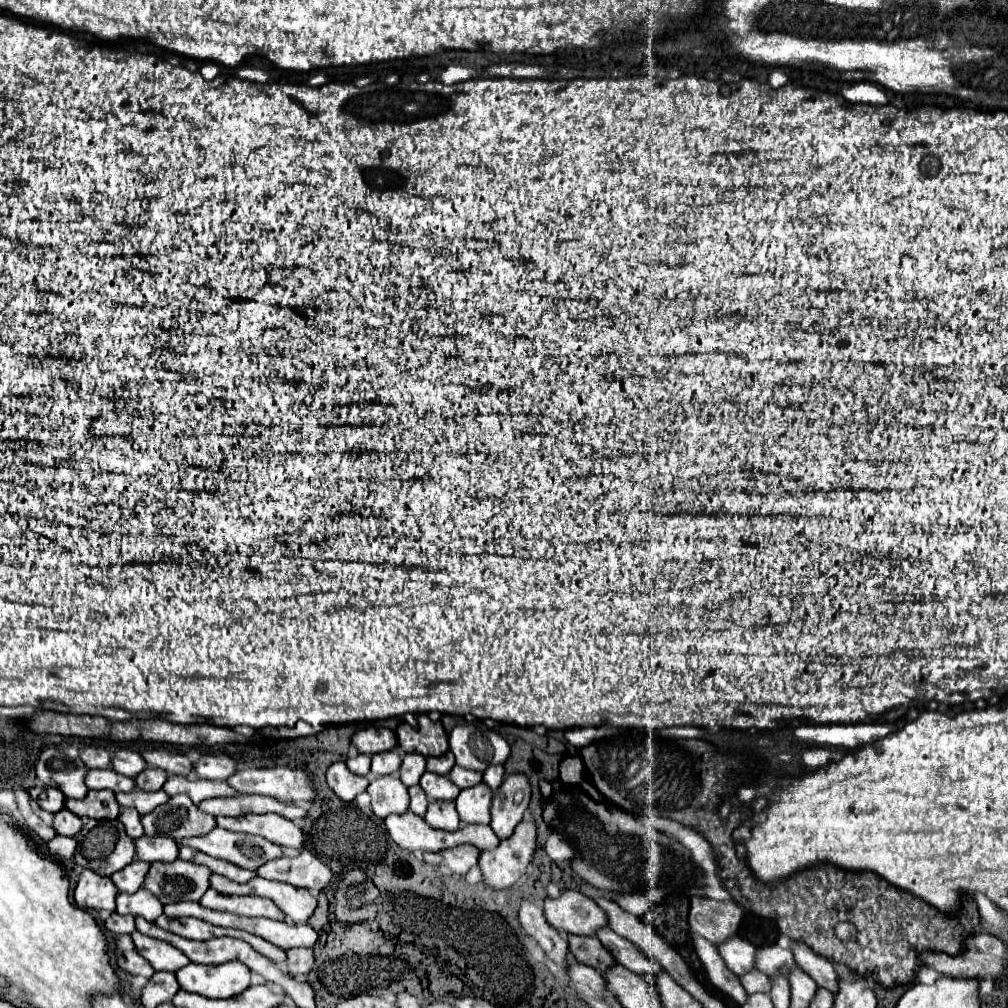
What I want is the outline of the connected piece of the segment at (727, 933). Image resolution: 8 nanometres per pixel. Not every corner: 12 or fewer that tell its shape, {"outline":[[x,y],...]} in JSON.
{"outline":[[691,898],[689,928],[715,946],[735,936],[737,902]]}

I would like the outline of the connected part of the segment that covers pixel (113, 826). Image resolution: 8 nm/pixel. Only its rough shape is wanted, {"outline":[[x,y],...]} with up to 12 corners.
{"outline":[[85,820],[87,860],[77,864],[111,876],[133,862],[135,846],[119,820]]}

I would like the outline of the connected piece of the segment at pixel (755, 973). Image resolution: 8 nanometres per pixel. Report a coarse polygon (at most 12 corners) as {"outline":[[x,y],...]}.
{"outline":[[759,970],[743,974],[743,988],[747,994],[769,992],[771,978]]}

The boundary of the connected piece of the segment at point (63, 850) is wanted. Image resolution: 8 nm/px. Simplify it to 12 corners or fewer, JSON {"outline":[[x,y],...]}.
{"outline":[[55,836],[47,842],[53,856],[73,860],[77,840]]}

